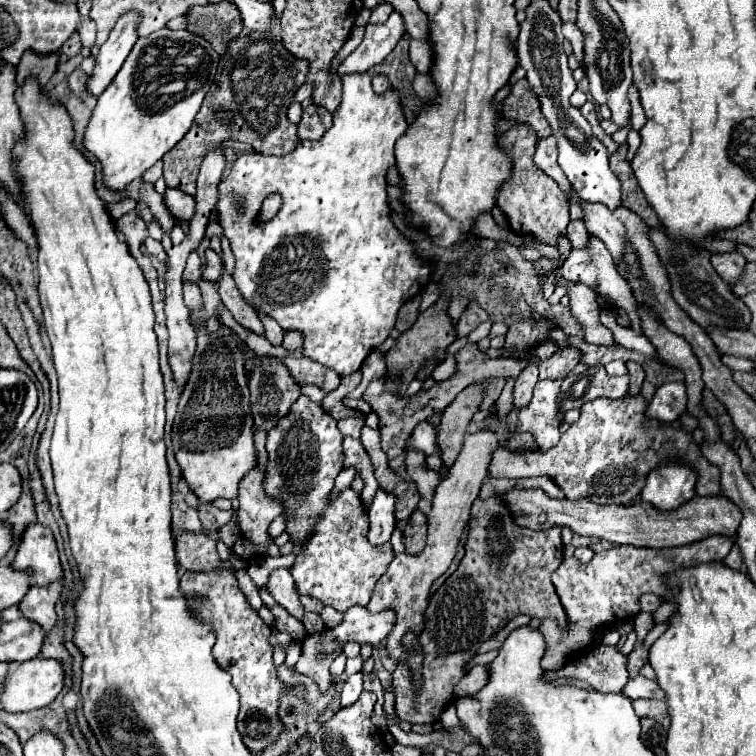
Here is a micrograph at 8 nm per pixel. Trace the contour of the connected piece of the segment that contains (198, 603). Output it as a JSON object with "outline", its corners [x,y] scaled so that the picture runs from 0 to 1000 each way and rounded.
{"outline":[[[283,751],[278,757],[243,757],[238,765],[238,778],[246,786],[251,807],[267,817],[270,823],[280,825],[286,836],[286,852],[283,852],[283,870],[291,878],[294,886],[299,886],[307,894],[307,905],[317,918],[317,942],[315,942],[315,968],[333,995],[347,995],[357,981],[362,981],[370,974],[370,966],[376,963],[368,952],[365,937],[368,937],[368,921],[378,915],[376,905],[365,894],[365,884],[360,878],[360,860],[357,860],[357,831],[344,820],[344,815],[331,804],[325,796],[320,780],[315,778],[315,767],[304,751]]]}

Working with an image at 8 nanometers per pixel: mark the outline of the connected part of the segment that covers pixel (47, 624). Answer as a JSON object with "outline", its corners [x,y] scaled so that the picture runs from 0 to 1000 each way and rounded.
{"outline":[[[77,767],[66,770],[63,775],[40,775],[29,796],[24,799],[24,807],[32,817],[48,823],[58,836],[66,836],[74,823],[74,794],[79,788],[82,772]]]}

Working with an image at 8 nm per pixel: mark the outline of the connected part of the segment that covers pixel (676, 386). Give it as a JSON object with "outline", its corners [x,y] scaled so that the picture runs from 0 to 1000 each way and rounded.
{"outline":[[[905,504],[881,505],[873,511],[865,521],[865,526],[857,534],[857,550],[876,556],[876,558],[892,558],[897,550],[907,544],[909,520]]]}

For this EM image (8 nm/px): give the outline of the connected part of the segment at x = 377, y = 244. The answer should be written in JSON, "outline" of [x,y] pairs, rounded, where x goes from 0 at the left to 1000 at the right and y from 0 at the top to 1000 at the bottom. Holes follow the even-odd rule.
{"outline":[[[466,98],[466,101],[458,101],[452,103],[452,135],[450,140],[444,143],[442,148],[442,167],[423,183],[423,185],[399,185],[394,188],[392,198],[378,204],[378,206],[349,206],[349,204],[336,204],[336,201],[325,201],[320,204],[304,230],[288,243],[288,270],[286,270],[286,286],[288,286],[288,296],[294,299],[296,304],[296,312],[304,317],[304,328],[310,333],[310,344],[312,344],[312,352],[310,352],[310,370],[312,370],[312,378],[320,389],[320,394],[339,410],[339,413],[349,413],[352,418],[362,421],[376,439],[384,439],[384,437],[392,437],[399,442],[402,452],[399,452],[399,463],[402,463],[402,471],[442,489],[444,495],[450,497],[460,497],[460,495],[468,495],[471,489],[476,489],[476,484],[481,481],[484,471],[500,458],[505,455],[516,437],[521,434],[521,426],[524,426],[524,415],[526,415],[526,407],[532,405],[532,399],[542,392],[550,392],[563,376],[566,376],[566,368],[569,368],[569,360],[571,360],[571,347],[569,344],[553,344],[548,339],[548,331],[545,331],[545,323],[524,304],[524,299],[519,296],[516,286],[513,286],[513,270],[511,270],[511,225],[513,220],[521,220],[521,188],[537,175],[540,169],[540,161],[532,151],[532,143],[529,143],[529,130],[526,130],[526,122],[524,119],[513,119],[511,124],[500,127],[495,124],[492,119],[492,111],[489,111],[489,98]],[[354,257],[370,257],[373,259],[373,272],[368,278],[368,283],[344,296],[341,288],[344,288],[344,272],[347,272],[347,265],[354,259]],[[310,267],[323,267],[323,280],[317,283],[310,272]]]}

